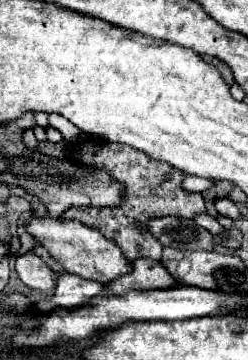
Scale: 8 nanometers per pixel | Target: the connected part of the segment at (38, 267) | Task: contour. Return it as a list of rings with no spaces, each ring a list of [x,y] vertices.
[[[33,251],[17,257],[17,275],[21,277],[21,281],[31,287],[31,289],[39,289],[39,291],[49,291],[53,289],[53,273],[47,267],[47,263],[37,257]]]

